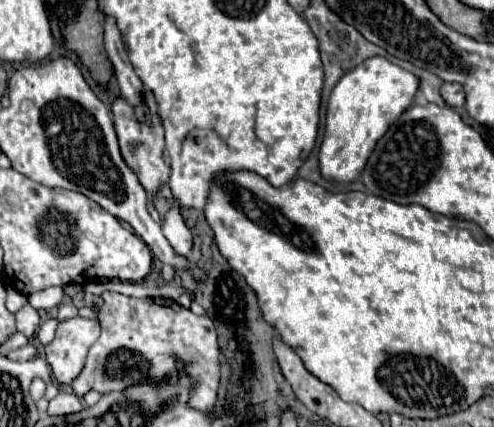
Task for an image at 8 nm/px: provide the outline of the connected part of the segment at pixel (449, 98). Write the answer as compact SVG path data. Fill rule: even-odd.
M443 82L441 86L441 96L449 106L463 106L465 104L465 92L461 84L451 84L451 82Z

